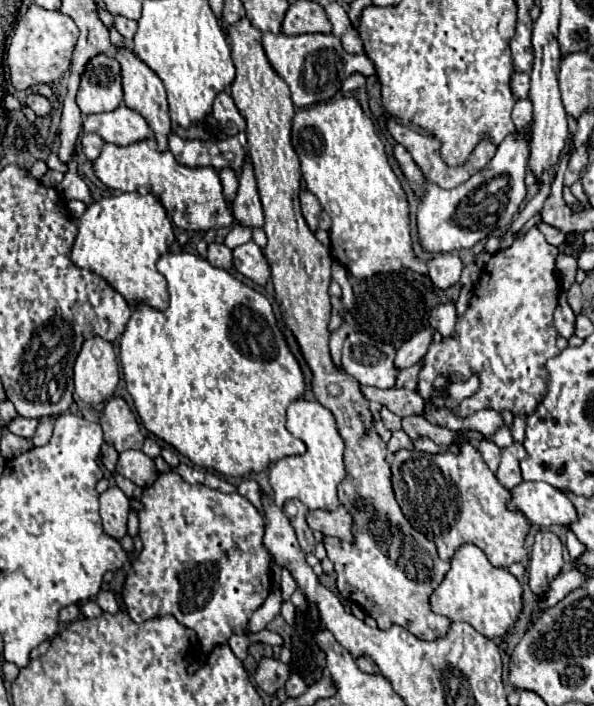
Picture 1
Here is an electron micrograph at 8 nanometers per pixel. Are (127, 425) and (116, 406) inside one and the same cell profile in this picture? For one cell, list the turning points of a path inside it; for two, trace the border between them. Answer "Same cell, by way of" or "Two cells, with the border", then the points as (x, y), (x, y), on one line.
Same cell, by way of (123, 426)

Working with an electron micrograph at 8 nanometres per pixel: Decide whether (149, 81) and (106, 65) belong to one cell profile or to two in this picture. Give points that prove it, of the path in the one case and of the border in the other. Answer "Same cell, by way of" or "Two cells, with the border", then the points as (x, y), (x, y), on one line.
Two cells, with the border (112, 53), (114, 57), (117, 59), (117, 62), (121, 64), (124, 103)

